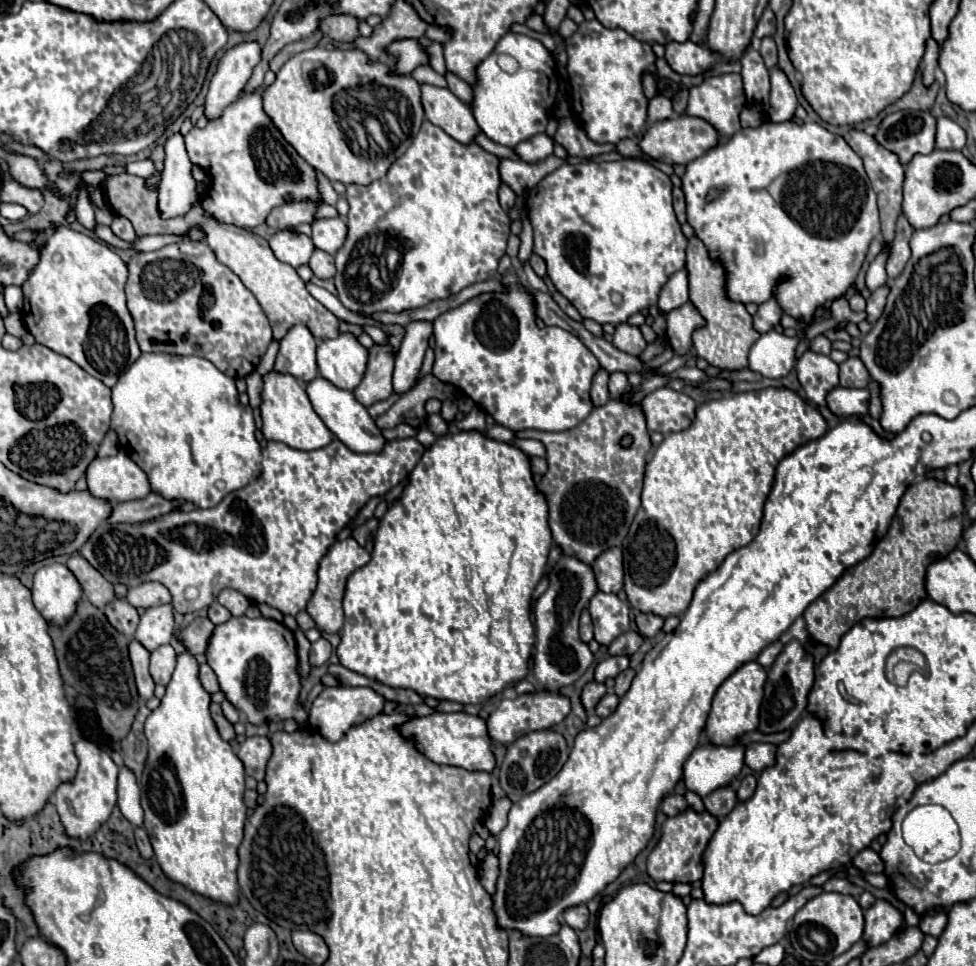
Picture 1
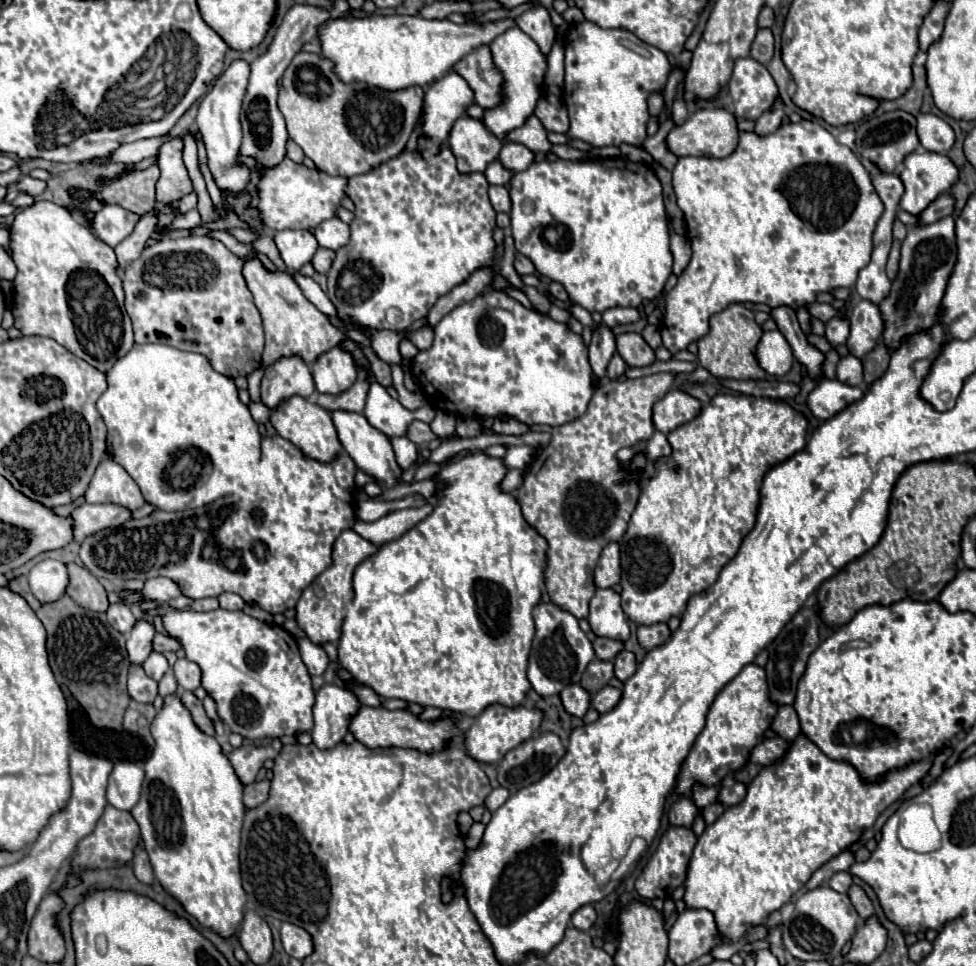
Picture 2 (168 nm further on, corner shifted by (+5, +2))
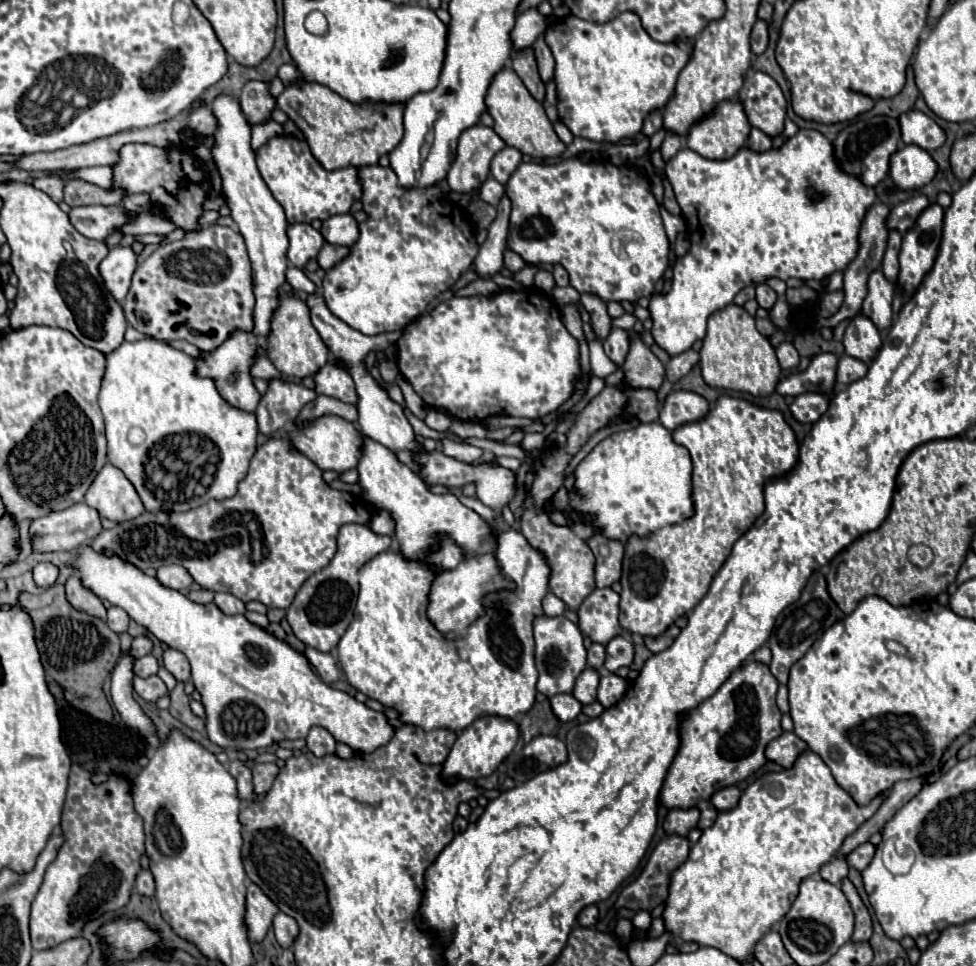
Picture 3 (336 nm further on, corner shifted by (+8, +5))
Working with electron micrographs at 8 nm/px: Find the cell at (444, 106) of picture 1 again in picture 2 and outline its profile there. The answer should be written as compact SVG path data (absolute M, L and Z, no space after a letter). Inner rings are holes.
M461 116L449 132L449 148L457 158L459 172L483 172L499 156L501 140L489 134L479 120Z

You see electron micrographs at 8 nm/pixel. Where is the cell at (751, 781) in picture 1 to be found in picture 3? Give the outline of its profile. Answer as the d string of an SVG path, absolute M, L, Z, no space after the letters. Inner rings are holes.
M732 785L732 787L724 787L724 789L720 789L718 793L714 793L712 799L710 799L710 803L712 803L718 811L728 811L728 809L736 807L738 799L740 799L740 789Z

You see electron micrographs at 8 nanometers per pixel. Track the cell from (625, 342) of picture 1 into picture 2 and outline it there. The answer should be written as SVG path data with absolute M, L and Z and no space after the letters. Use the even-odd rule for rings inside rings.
M625 332L615 338L617 352L623 356L627 366L649 366L655 362L655 352L647 346L647 342L641 338L641 334Z

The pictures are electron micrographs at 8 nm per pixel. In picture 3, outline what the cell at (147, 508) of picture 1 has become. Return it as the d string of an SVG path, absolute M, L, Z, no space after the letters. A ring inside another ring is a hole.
M76 503L64 511L38 517L28 529L32 553L76 551L80 545L90 543L100 531L100 515L86 503Z

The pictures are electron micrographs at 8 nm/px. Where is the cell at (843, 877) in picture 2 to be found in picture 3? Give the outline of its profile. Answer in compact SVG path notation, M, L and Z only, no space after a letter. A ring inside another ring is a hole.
M836 855L832 857L826 865L820 867L820 877L828 883L834 883L834 885L840 885L840 881L848 875L848 863L844 861L844 857Z

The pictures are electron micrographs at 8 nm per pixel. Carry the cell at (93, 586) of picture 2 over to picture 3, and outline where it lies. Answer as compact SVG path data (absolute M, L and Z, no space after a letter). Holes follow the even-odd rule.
M76 575L66 581L66 599L74 609L80 609L82 613L100 617L102 621L106 619L106 607L102 605L102 601L92 591L88 591Z

